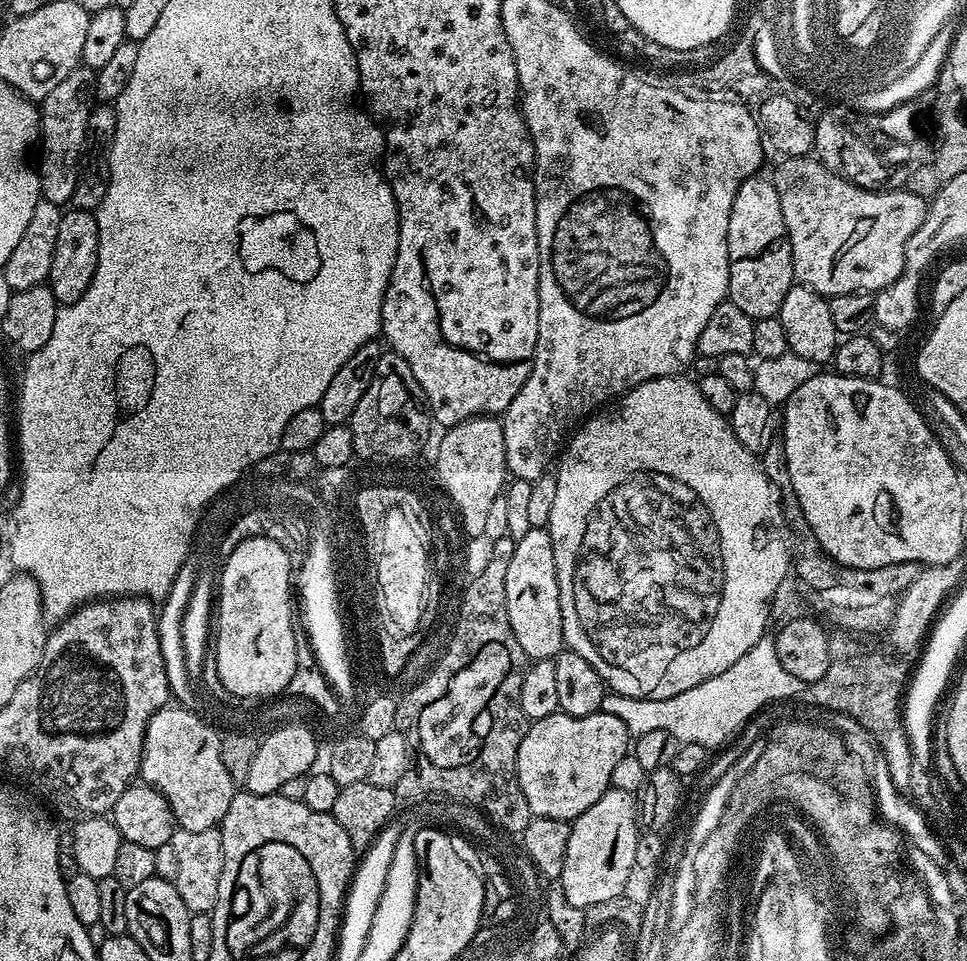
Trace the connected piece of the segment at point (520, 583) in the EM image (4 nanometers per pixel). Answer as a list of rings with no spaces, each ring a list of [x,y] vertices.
[[[531,527],[524,537],[515,541],[514,546],[516,548],[511,549],[512,557],[505,578],[507,627],[512,627],[512,632],[521,650],[529,656],[529,661],[552,660],[566,648],[552,537],[544,528]]]

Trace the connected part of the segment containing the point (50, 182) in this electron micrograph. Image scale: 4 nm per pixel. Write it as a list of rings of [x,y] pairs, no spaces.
[[[83,66],[70,70],[50,94],[46,94],[44,100],[39,101],[38,111],[40,114],[40,130],[38,133],[38,152],[40,148],[40,164],[38,160],[38,171],[40,173],[40,194],[41,197],[61,206],[68,206],[72,203],[74,186],[78,179],[76,171],[80,168],[80,151],[84,148],[84,139],[89,139],[88,119],[92,113],[94,104],[94,85],[96,73],[93,69]]]

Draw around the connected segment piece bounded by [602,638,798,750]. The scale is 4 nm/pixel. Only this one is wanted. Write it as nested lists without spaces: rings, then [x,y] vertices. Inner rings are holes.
[[[771,639],[759,640],[750,651],[742,654],[740,664],[730,666],[730,670],[722,670],[722,674],[665,700],[634,700],[629,696],[608,694],[605,695],[602,708],[621,720],[629,733],[660,731],[672,740],[676,739],[676,742],[700,744],[705,750],[712,750],[734,734],[742,714],[752,716],[765,707],[763,704],[771,700],[784,700],[798,688],[795,678],[779,664]],[[740,680],[744,683],[744,693],[741,696]]]

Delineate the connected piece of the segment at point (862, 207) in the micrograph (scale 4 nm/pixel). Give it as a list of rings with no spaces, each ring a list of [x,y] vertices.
[[[811,155],[789,156],[781,159],[779,162],[781,164],[777,166],[776,173],[771,173],[770,179],[778,190],[782,218],[784,219],[784,230],[788,238],[788,247],[792,249],[792,275],[803,287],[814,290],[825,298],[830,296],[850,296],[859,292],[875,294],[881,292],[886,286],[890,286],[904,273],[906,246],[910,242],[914,230],[918,230],[918,226],[922,226],[922,222],[924,221],[924,213],[926,211],[925,197],[907,190],[884,192],[885,190],[859,188],[858,186],[854,186],[850,181],[843,180],[840,176],[834,175],[825,164],[820,163],[819,159],[813,158]]]

